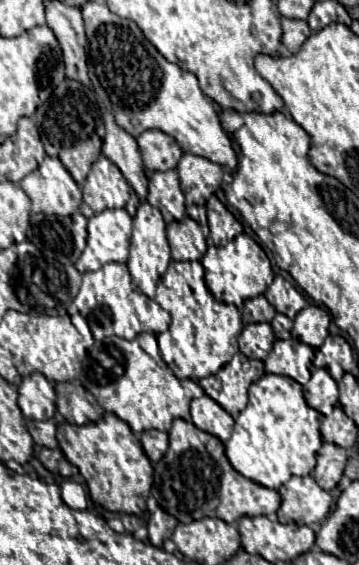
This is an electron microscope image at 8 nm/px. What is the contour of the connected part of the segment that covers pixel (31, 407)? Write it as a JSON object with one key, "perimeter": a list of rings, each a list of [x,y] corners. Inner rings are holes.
{"perimeter":[[[33,372],[21,380],[17,386],[17,402],[25,418],[47,420],[55,416],[55,390],[43,374]]]}

